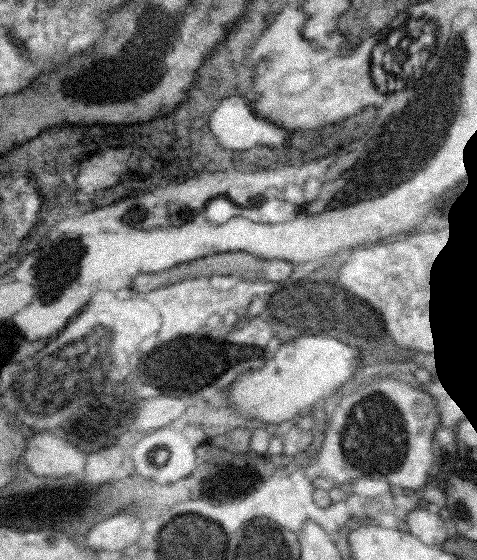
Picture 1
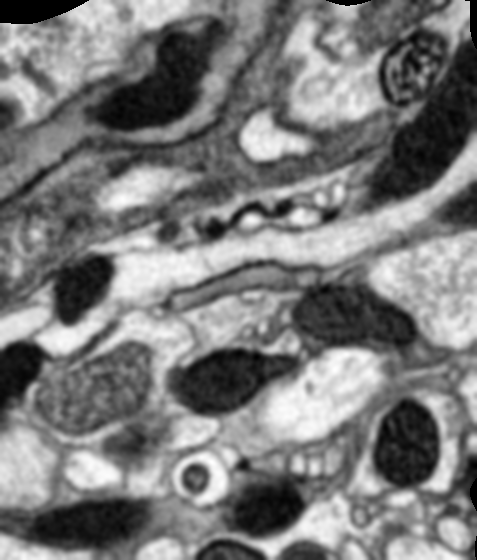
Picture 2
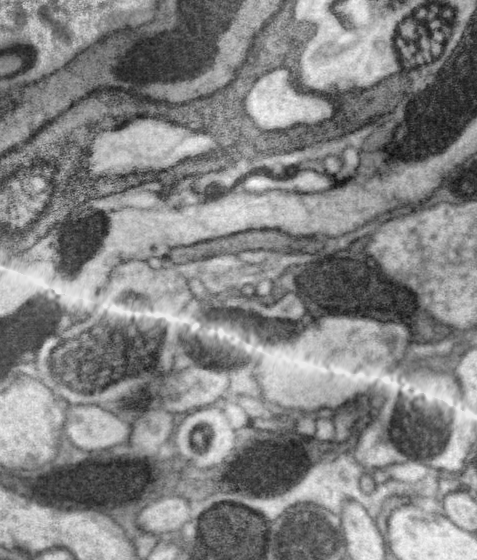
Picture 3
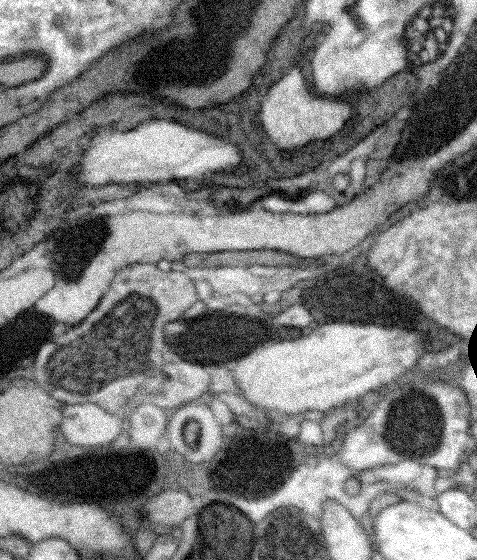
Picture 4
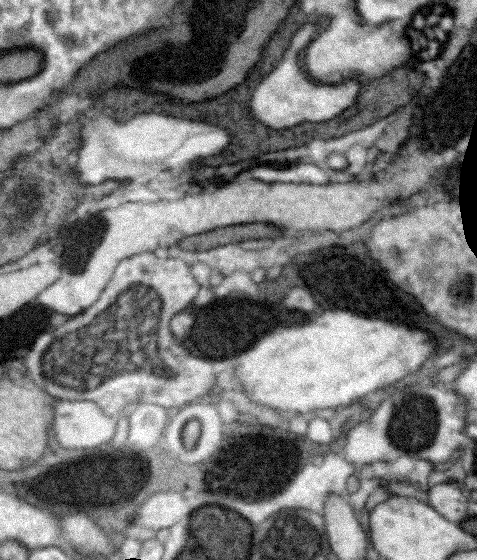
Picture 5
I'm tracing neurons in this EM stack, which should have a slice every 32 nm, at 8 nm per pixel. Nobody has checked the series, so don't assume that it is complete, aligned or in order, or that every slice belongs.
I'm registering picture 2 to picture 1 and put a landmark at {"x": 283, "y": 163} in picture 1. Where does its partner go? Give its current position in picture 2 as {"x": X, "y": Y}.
{"x": 308, "y": 169}

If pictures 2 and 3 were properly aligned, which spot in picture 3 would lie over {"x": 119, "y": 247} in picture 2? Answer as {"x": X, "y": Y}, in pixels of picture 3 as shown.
{"x": 118, "y": 204}

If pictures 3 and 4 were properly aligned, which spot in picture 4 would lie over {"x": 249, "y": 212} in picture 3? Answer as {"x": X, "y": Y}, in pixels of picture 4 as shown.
{"x": 264, "y": 232}

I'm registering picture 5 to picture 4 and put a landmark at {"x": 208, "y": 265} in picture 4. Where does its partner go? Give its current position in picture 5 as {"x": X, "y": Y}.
{"x": 201, "y": 248}

